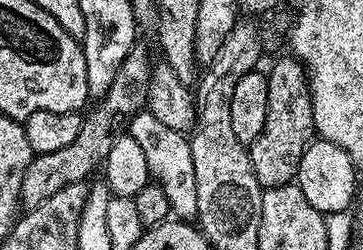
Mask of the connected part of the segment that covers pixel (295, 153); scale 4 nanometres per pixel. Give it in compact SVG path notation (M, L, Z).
M285 55L266 73L268 83L268 115L264 131L248 146L252 171L263 190L291 184L298 176L300 159L315 136L310 86L306 84L306 71L302 62Z

